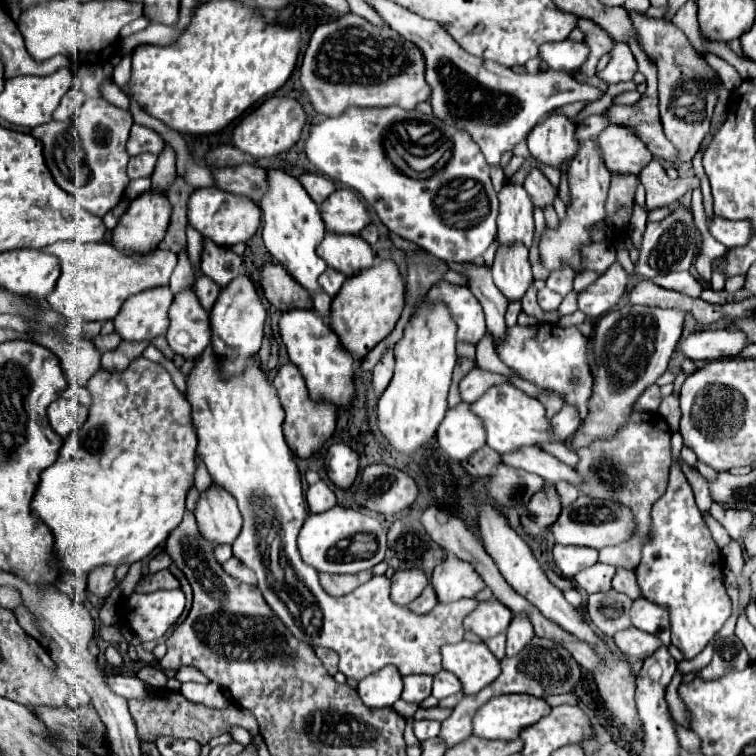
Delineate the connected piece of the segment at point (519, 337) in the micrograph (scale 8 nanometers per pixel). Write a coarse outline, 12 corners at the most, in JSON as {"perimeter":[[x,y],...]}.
{"perimeter":[[513,326],[499,358],[589,414],[589,340],[577,328]]}

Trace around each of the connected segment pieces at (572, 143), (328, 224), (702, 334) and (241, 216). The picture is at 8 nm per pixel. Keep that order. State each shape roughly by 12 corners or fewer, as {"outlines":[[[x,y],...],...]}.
{"outlines":[[[555,112],[531,130],[529,152],[559,166],[577,154],[575,122]],[[349,188],[319,206],[329,232],[359,234],[371,224],[367,206]],[[717,328],[683,338],[677,352],[693,362],[737,356],[741,332]],[[197,188],[187,222],[219,246],[247,242],[261,224],[249,198]]]}

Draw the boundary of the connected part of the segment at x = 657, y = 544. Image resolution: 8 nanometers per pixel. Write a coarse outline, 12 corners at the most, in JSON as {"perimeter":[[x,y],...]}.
{"perimeter":[[679,464],[635,572],[695,658],[733,614]]}

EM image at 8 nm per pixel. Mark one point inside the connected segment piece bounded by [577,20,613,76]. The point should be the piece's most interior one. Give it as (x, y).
(597, 41)

